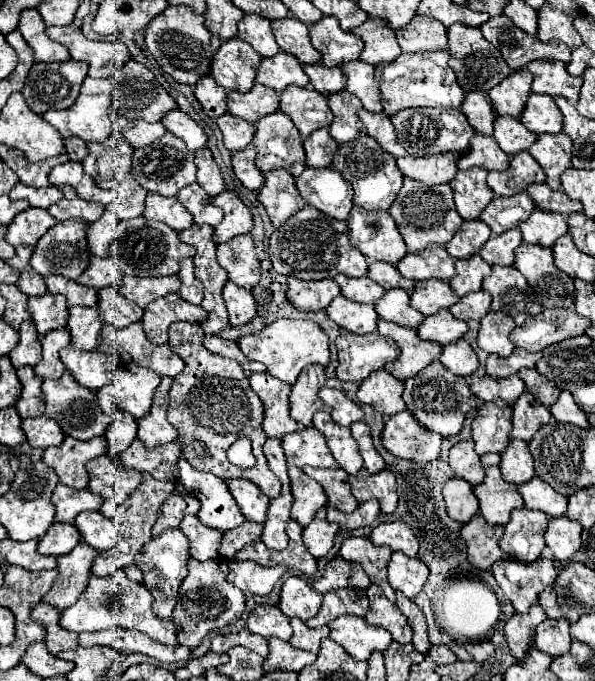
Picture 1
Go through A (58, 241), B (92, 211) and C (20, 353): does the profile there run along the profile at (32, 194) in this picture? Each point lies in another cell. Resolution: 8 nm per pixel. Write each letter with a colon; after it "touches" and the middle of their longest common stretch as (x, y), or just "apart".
A: apart
B: touches (59, 199)
C: apart

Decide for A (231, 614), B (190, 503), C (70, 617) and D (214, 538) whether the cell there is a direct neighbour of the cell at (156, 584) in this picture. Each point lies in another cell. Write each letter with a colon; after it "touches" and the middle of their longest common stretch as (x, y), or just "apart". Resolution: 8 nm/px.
A: touches (179, 586)
B: touches (165, 531)
C: touches (152, 602)
D: touches (186, 539)

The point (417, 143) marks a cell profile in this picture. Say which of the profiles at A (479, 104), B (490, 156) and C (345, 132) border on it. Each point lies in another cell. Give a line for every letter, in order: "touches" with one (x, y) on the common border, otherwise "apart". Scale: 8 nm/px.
A: touches (467, 120)
B: touches (469, 146)
C: apart

